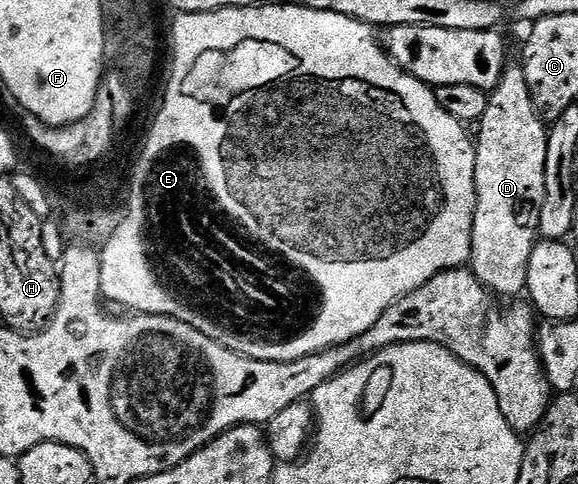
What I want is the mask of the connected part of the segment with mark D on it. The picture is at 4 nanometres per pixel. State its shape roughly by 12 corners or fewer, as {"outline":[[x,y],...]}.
{"outline":[[519,63],[478,121],[470,271],[528,287],[548,128]]}

